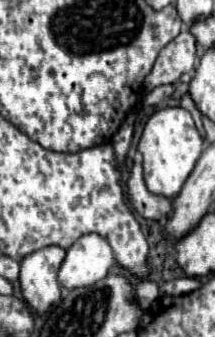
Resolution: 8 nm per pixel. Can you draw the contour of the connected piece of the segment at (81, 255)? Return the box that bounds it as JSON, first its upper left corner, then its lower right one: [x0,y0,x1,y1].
[57,233,113,289]

